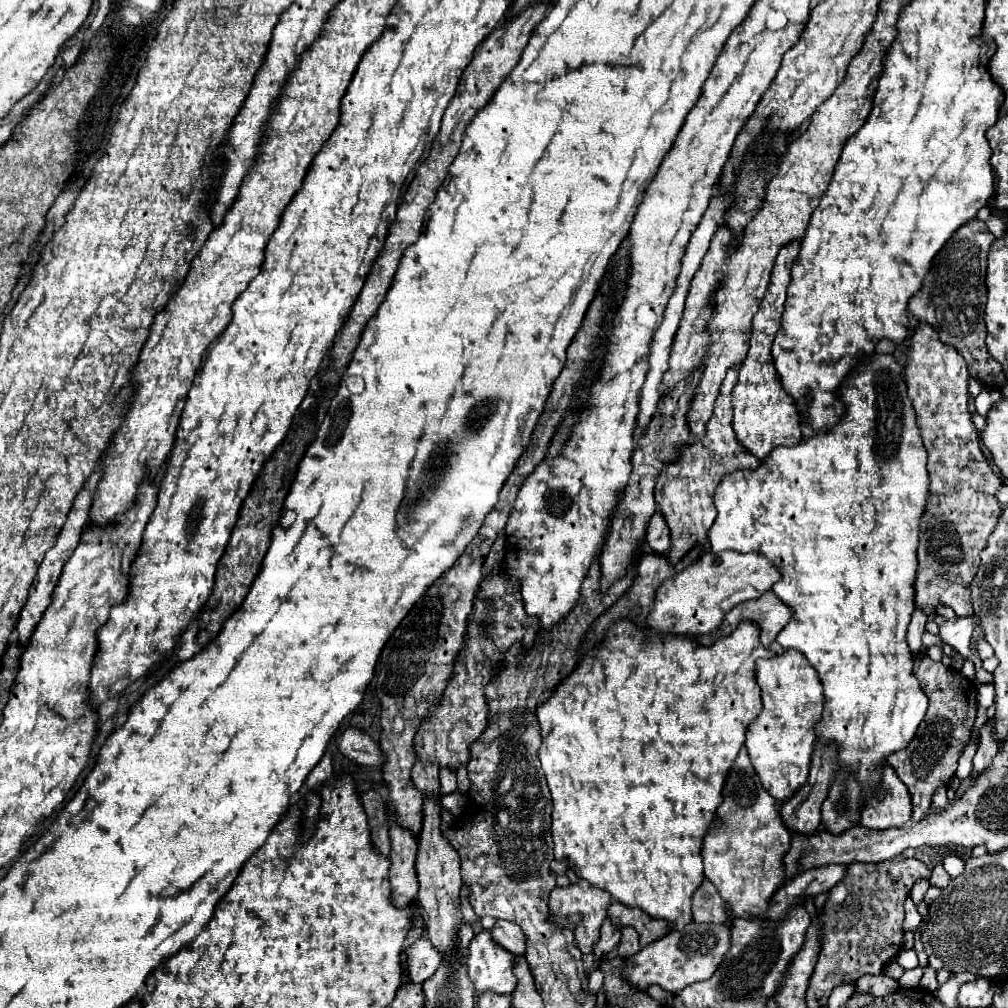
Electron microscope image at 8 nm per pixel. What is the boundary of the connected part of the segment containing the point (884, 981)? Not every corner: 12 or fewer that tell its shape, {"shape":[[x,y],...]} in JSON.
{"shape":[[888,974],[862,976],[858,992],[888,996],[898,988],[898,980]]}

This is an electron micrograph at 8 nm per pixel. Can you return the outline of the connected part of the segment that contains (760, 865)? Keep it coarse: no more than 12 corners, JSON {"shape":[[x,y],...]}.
{"shape":[[746,746],[704,836],[704,876],[736,918],[784,880],[790,832]]}

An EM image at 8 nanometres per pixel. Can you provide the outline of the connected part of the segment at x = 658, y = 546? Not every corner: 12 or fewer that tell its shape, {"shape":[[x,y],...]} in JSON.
{"shape":[[660,512],[646,528],[646,544],[664,554],[670,548],[670,530]]}

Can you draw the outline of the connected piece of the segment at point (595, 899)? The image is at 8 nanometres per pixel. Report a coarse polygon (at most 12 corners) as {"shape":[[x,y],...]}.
{"shape":[[580,878],[552,890],[550,912],[576,924],[590,954],[606,920],[606,890]]}

